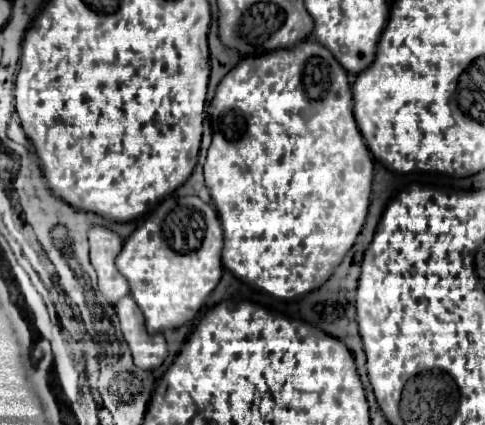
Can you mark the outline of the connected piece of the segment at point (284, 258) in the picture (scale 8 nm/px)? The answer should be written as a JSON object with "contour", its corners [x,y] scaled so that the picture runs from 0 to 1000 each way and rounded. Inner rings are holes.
{"contour":[[[637,94],[604,113],[579,113],[542,132],[518,132],[518,136],[497,141],[456,188],[456,198],[447,202],[443,231],[431,249],[431,278],[435,278],[435,301],[439,301],[439,334],[431,344],[427,376],[423,376],[423,433],[435,452],[439,480],[456,518],[460,555],[464,555],[464,579],[458,588],[460,626],[472,640],[480,640],[493,659],[522,668],[555,687],[567,701],[596,706],[596,701],[633,692],[641,682],[654,682],[678,659],[678,649],[703,621],[715,588],[732,574],[732,560],[744,546],[744,532],[753,527],[753,508],[759,504],[763,482],[769,372],[728,278],[728,226],[724,226],[715,169],[682,132],[674,113],[666,113],[658,99],[637,99]]]}

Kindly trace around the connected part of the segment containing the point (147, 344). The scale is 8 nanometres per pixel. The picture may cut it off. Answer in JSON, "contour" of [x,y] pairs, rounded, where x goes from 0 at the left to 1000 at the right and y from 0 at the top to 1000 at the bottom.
{"contour":[[[258,696],[237,720],[249,781],[270,819],[274,847],[295,871],[315,871],[336,856],[344,842],[344,809],[336,786],[303,786],[295,739],[270,696]]]}

